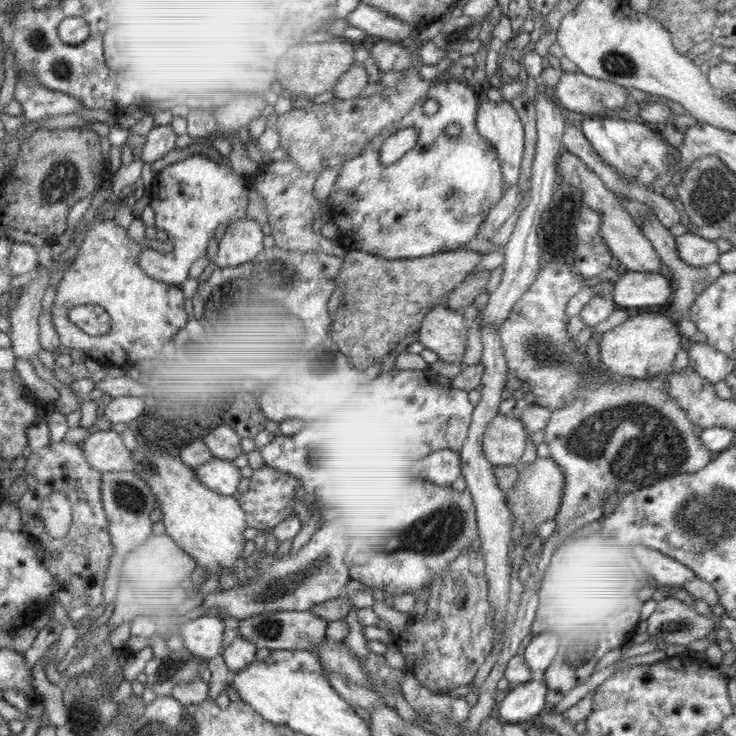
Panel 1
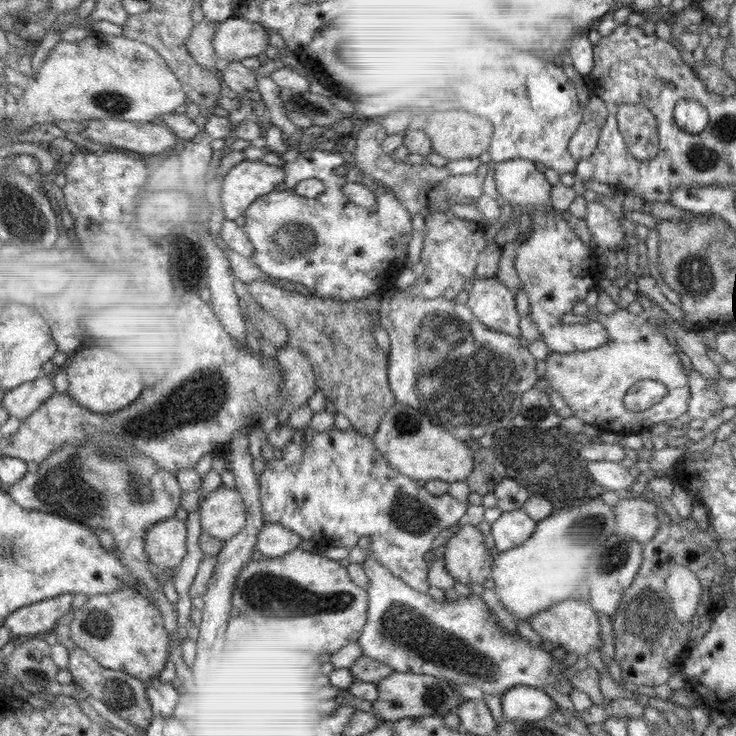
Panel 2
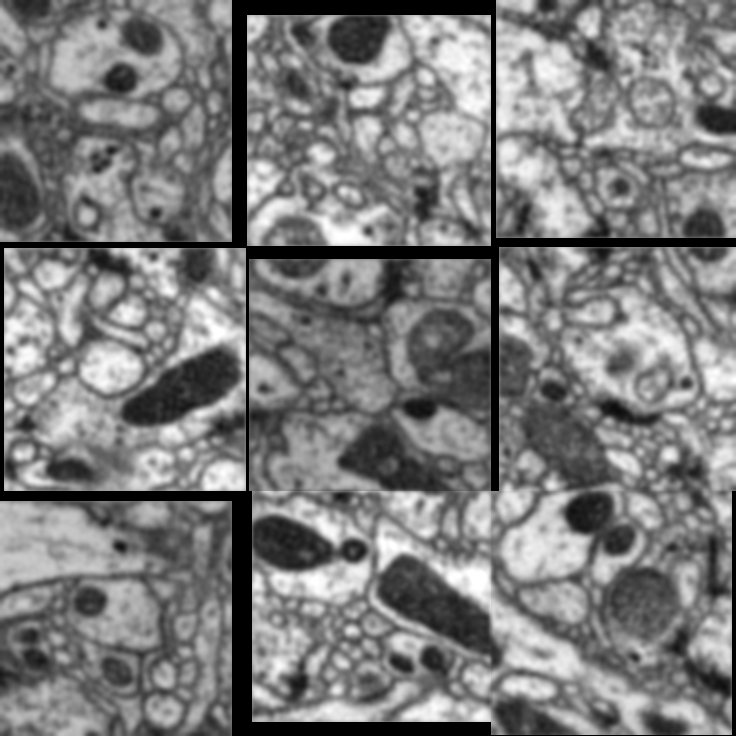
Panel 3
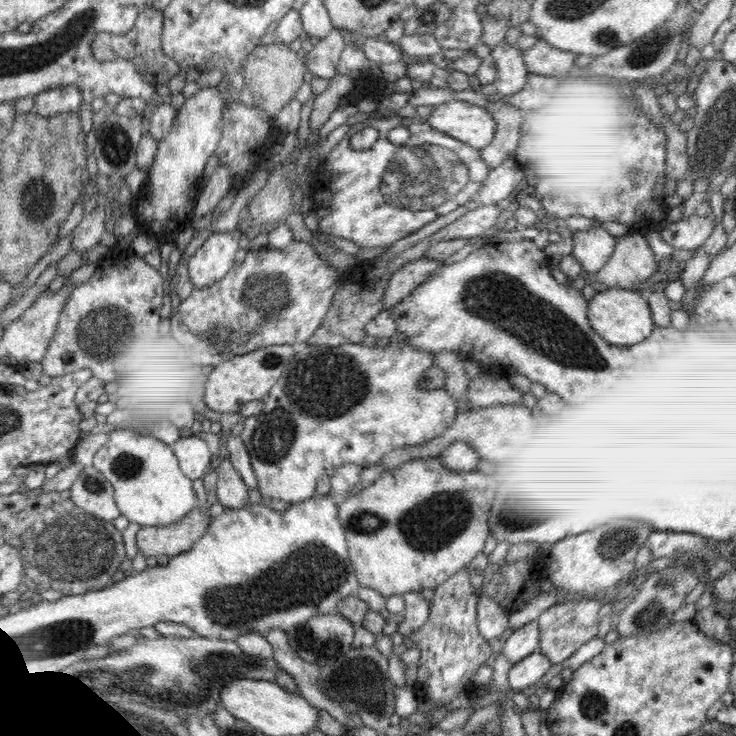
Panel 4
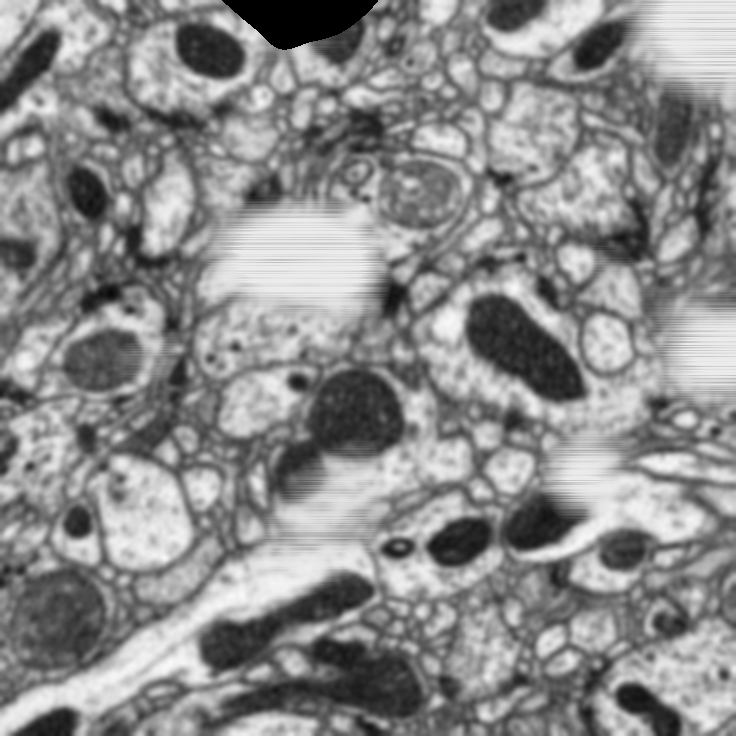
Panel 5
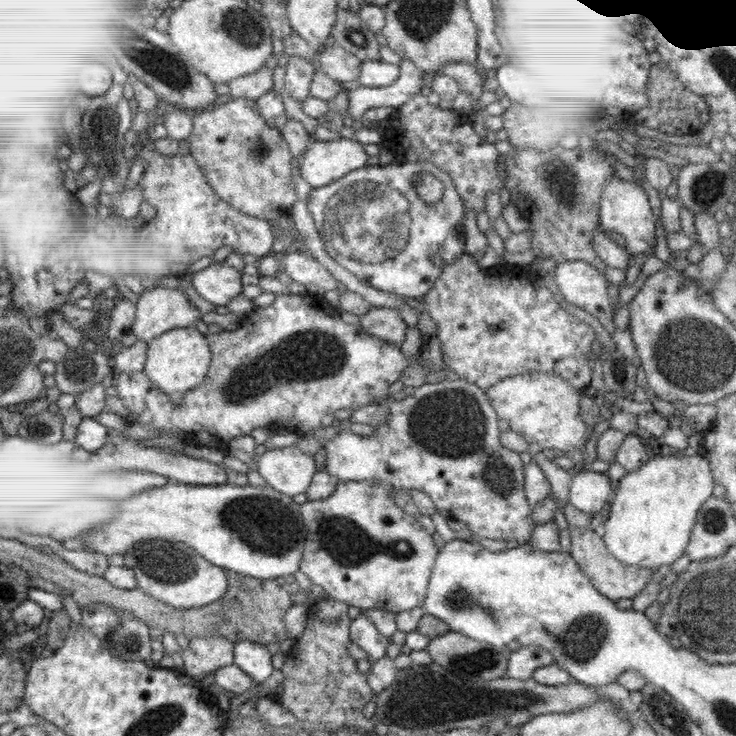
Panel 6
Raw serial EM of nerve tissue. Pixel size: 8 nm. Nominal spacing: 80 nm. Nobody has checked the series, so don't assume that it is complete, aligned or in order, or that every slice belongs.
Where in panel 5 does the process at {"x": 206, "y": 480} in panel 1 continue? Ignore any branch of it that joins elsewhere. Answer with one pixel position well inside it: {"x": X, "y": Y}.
{"x": 202, "y": 483}

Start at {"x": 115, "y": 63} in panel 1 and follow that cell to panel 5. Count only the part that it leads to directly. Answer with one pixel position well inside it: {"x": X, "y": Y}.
{"x": 104, "y": 89}

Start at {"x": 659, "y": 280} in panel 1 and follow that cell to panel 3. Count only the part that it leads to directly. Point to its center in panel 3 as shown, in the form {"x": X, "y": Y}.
{"x": 131, "y": 310}

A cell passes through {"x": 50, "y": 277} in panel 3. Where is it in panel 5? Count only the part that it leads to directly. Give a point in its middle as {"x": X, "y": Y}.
{"x": 676, "y": 243}

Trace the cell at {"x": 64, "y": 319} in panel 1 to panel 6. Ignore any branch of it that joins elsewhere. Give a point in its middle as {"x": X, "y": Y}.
{"x": 690, "y": 352}

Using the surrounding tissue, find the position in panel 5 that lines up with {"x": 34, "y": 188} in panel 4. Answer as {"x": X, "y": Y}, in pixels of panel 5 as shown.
{"x": 10, "y": 246}

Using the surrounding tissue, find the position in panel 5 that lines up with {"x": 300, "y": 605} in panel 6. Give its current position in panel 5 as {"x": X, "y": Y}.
{"x": 505, "y": 593}

